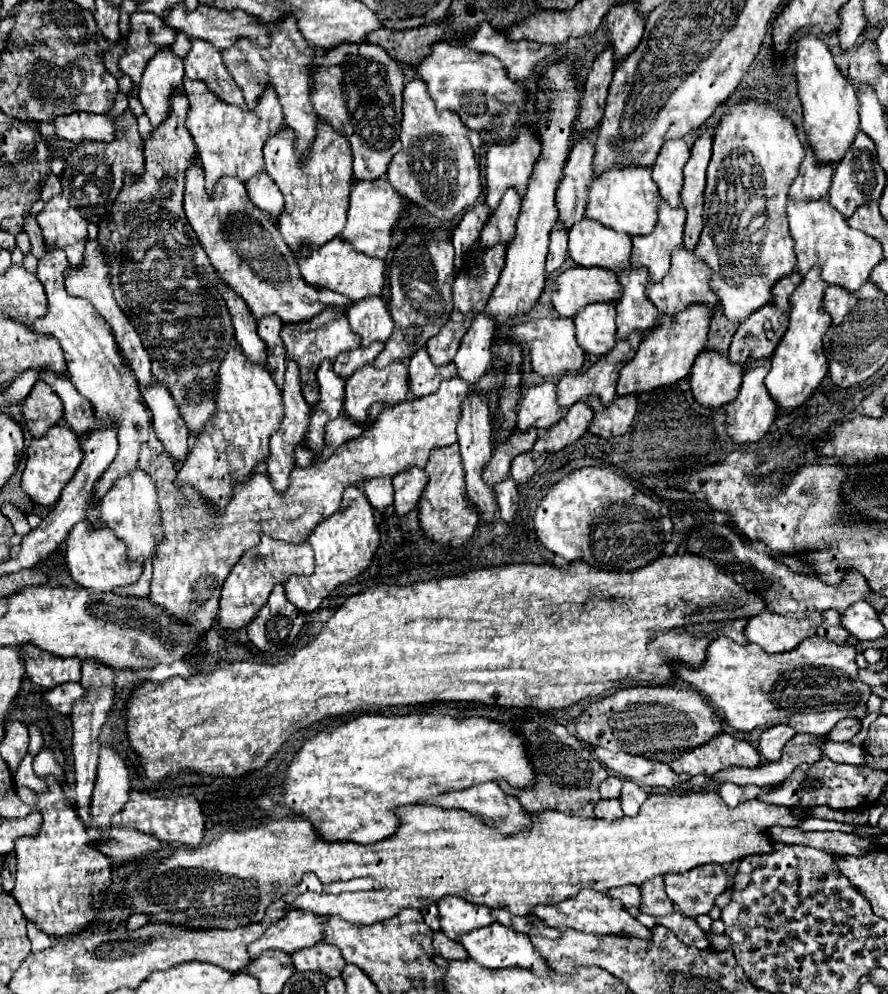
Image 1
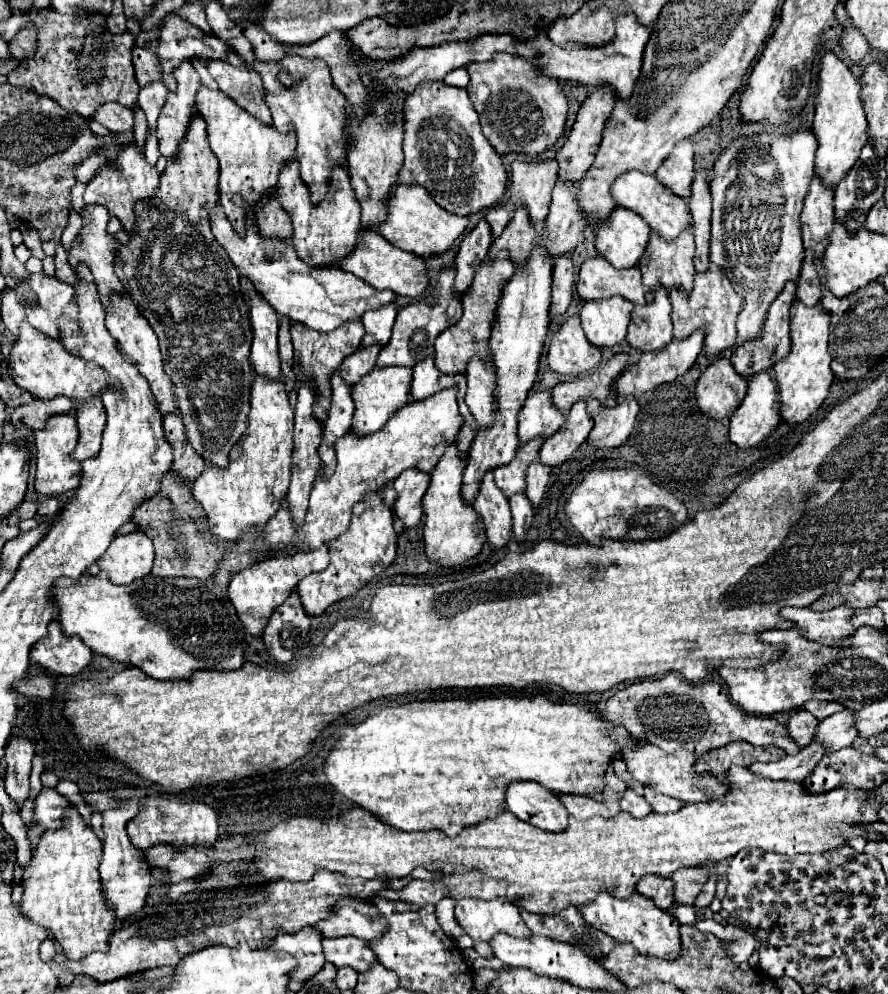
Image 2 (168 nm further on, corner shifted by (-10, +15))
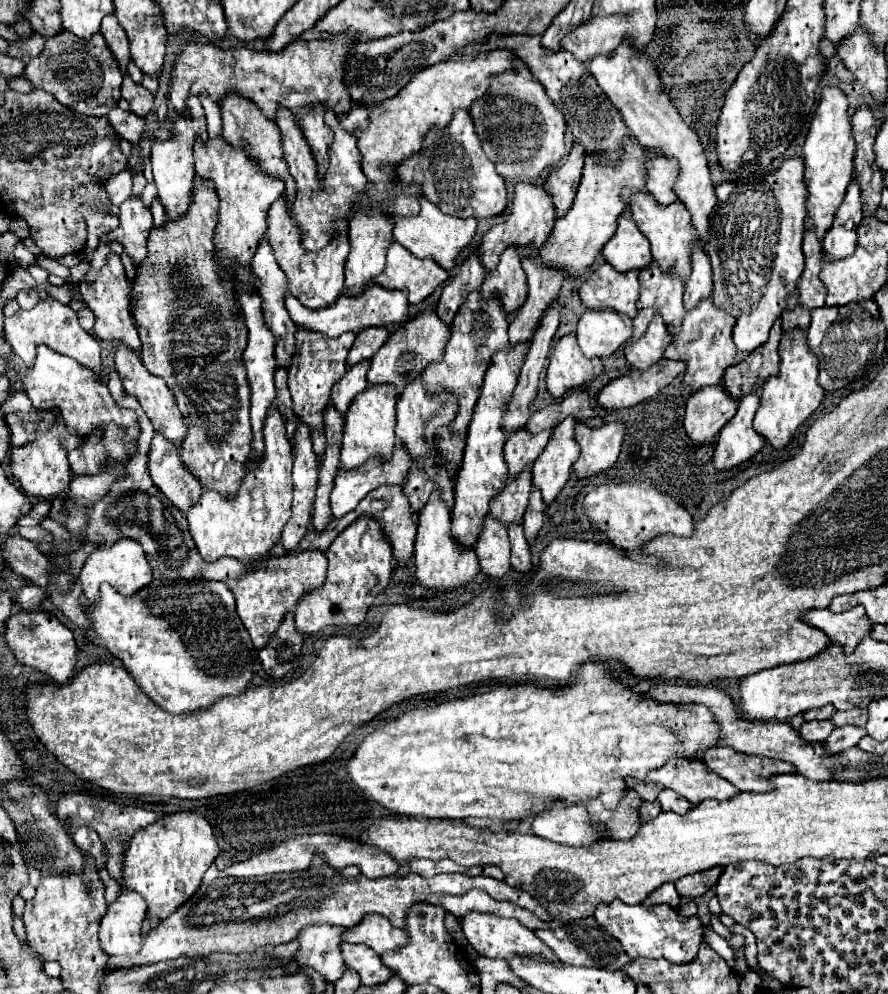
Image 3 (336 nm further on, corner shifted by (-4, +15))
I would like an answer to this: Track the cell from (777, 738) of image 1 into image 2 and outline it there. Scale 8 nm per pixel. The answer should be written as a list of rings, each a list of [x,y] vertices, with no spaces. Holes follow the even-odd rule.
[[[794,710],[788,720],[788,732],[796,740],[796,744],[802,748],[814,740],[816,726],[818,726],[818,720],[806,710]]]

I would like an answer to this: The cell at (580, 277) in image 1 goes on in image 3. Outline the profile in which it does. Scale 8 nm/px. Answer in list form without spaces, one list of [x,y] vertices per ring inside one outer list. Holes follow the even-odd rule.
[[[600,264],[578,290],[588,308],[610,308],[636,318],[638,270],[616,272],[610,264]]]

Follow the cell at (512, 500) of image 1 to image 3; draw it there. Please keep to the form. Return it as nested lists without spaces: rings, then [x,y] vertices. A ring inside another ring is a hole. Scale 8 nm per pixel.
[[[520,524],[508,526],[508,534],[512,546],[512,568],[518,572],[528,572],[532,568],[532,562],[530,562],[530,548],[524,538],[522,526]]]

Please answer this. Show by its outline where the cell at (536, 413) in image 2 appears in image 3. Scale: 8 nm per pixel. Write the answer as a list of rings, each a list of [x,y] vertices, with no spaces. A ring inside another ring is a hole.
[[[524,426],[508,434],[504,444],[504,458],[508,464],[510,478],[516,476],[516,472],[520,472],[524,464],[532,464],[538,458],[542,448],[548,444],[550,436],[552,436],[552,430],[542,430],[538,434],[532,434]]]

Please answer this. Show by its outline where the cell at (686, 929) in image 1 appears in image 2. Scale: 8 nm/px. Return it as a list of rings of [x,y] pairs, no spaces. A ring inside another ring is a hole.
[[[702,920],[694,928],[702,932],[712,932],[718,940],[729,943],[725,951],[735,963],[748,962],[753,951],[759,946],[751,929],[744,926],[722,926],[716,920]]]

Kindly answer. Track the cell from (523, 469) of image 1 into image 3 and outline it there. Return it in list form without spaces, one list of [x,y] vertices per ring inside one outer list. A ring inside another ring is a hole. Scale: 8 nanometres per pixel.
[[[532,488],[530,502],[528,502],[528,508],[526,508],[524,518],[522,518],[522,526],[524,526],[524,534],[526,534],[528,544],[534,544],[534,540],[538,536],[538,530],[542,528],[542,518],[544,518],[542,510],[544,510],[544,502],[542,502],[540,490]]]

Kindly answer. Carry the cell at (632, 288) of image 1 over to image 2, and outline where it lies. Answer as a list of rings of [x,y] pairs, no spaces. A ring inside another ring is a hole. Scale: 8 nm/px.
[[[656,288],[654,302],[646,306],[636,306],[632,312],[632,322],[628,326],[628,344],[640,352],[650,352],[664,348],[672,340],[672,320],[670,320],[670,300],[664,288]]]

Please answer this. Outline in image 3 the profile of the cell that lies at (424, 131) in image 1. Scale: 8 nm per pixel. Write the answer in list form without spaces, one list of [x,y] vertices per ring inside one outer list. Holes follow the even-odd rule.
[[[456,110],[450,124],[444,128],[430,128],[422,140],[420,152],[412,154],[410,158],[400,162],[398,178],[404,188],[418,186],[422,190],[422,196],[428,198],[432,204],[436,204],[444,214],[456,216],[456,218],[490,218],[498,216],[506,208],[506,184],[504,178],[496,172],[496,166],[488,160],[488,156],[482,150],[482,142],[478,140],[474,132],[472,118],[468,116],[468,110]]]

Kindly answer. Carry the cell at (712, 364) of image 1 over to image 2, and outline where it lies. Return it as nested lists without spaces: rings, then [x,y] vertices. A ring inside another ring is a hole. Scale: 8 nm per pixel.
[[[728,358],[714,360],[696,384],[696,402],[704,416],[720,420],[730,416],[748,392],[748,380],[738,376]]]

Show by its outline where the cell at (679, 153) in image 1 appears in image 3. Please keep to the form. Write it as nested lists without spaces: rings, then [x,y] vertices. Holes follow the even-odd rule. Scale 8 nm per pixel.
[[[654,156],[648,162],[648,180],[646,180],[646,190],[660,202],[660,204],[672,204],[678,200],[676,192],[672,190],[680,168],[676,166],[676,158],[668,156]]]

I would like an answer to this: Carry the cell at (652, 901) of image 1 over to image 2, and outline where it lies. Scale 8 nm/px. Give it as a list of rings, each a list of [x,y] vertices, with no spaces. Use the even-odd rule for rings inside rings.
[[[680,868],[670,878],[676,884],[676,902],[694,904],[698,892],[710,878],[710,872],[704,872],[702,868]]]

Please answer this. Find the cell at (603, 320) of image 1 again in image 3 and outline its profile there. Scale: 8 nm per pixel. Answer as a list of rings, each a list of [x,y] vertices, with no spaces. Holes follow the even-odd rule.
[[[586,310],[578,320],[578,346],[584,356],[610,356],[632,338],[632,318],[616,310]]]

